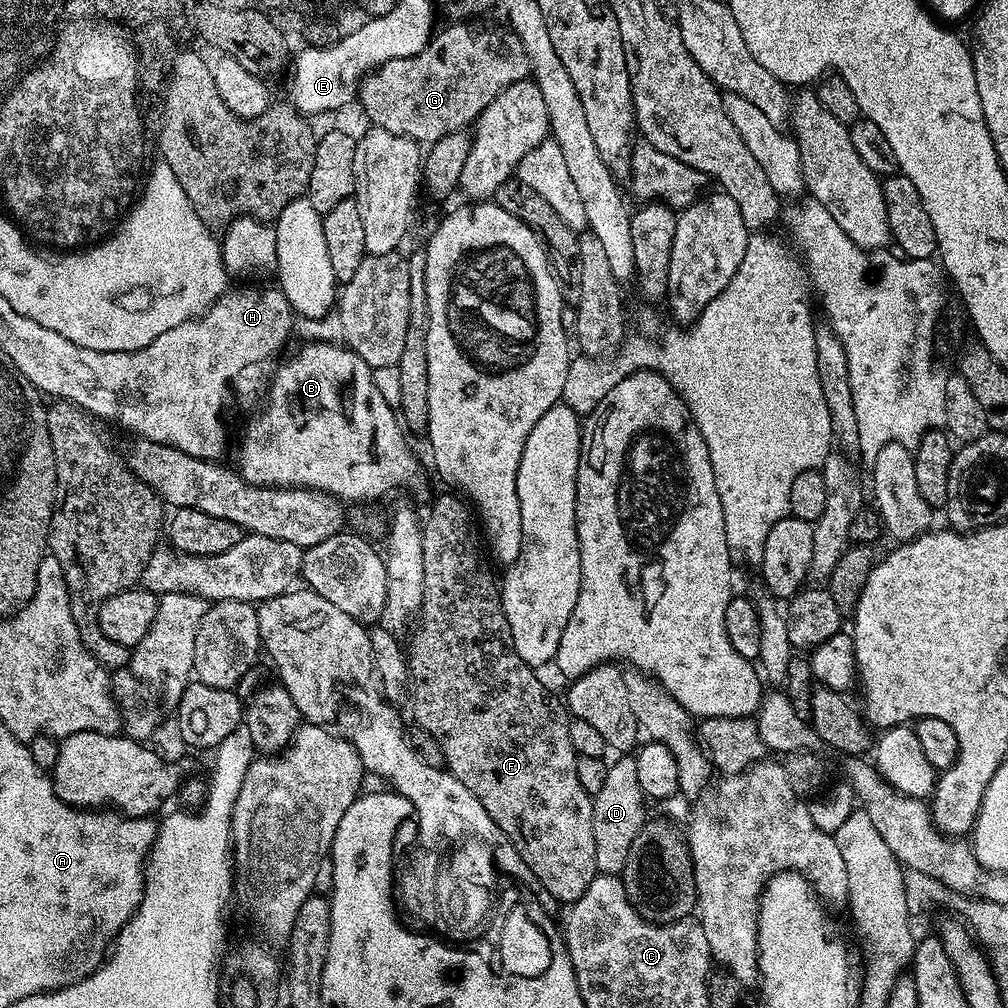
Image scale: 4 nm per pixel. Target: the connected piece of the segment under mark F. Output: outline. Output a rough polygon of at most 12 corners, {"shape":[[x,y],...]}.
{"shape":[[471,507],[422,520],[415,727],[553,901],[596,877],[570,713]]}

